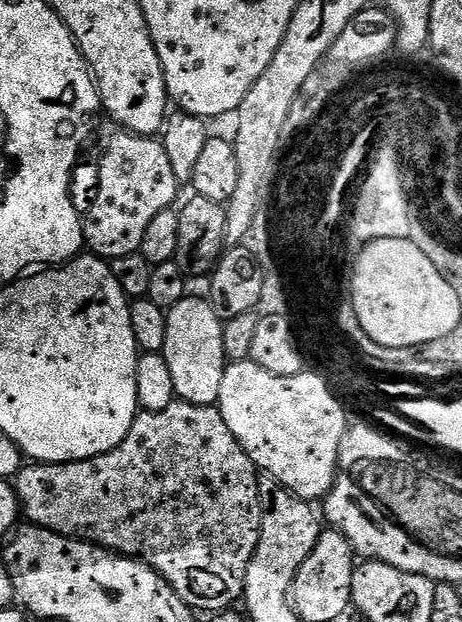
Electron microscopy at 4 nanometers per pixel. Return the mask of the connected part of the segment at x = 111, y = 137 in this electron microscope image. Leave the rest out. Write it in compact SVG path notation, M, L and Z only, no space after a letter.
M107 123L99 137L99 190L81 217L86 248L104 259L138 253L149 223L176 204L179 189L181 182L173 175L162 140L138 137Z

